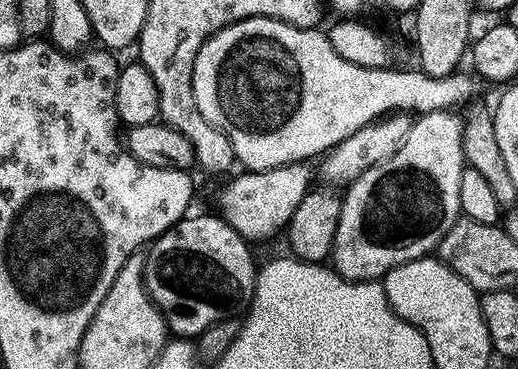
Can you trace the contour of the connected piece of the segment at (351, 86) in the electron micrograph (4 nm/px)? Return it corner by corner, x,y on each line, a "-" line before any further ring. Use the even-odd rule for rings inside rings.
246,17
212,34
200,47
192,71
196,107
210,125
225,134
237,162
245,170
258,172
310,161
372,121
395,111
421,115
453,110
454,105
464,104
474,89
475,78
469,72
455,71
448,77
430,78
414,67
410,70
356,67
356,63
348,63
348,59
335,51
329,36
320,30
318,27
301,29
275,17

